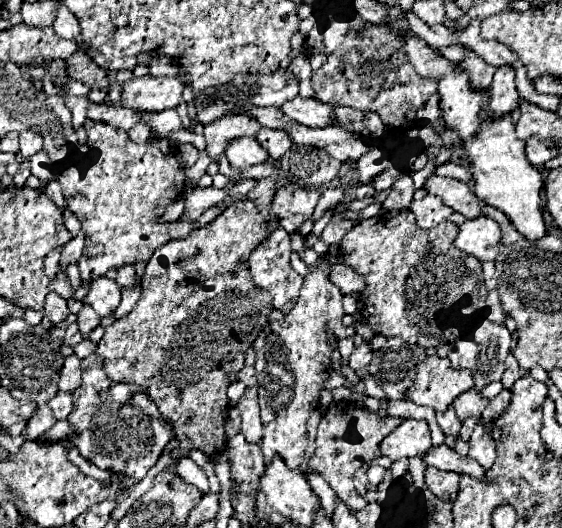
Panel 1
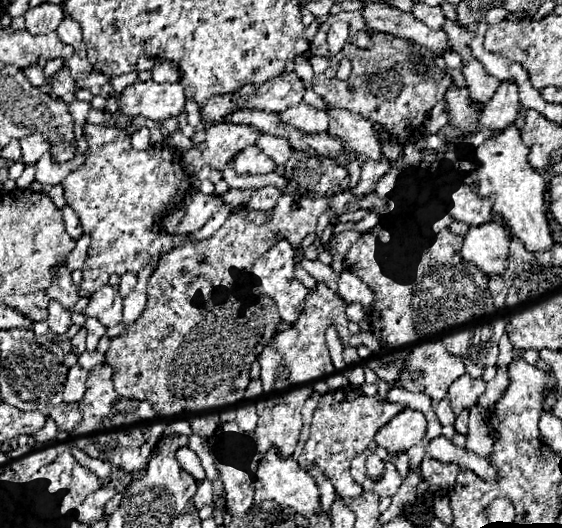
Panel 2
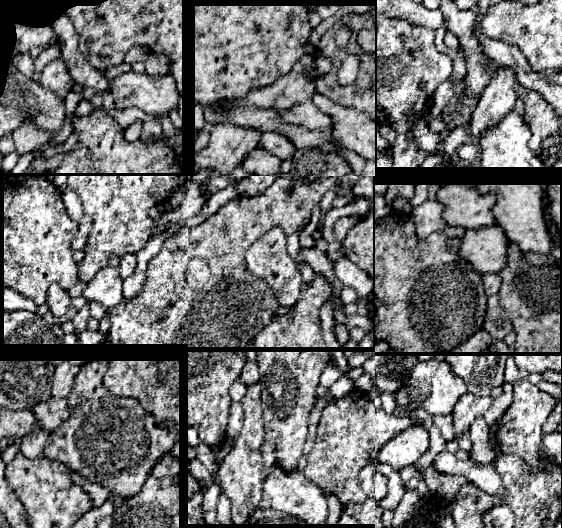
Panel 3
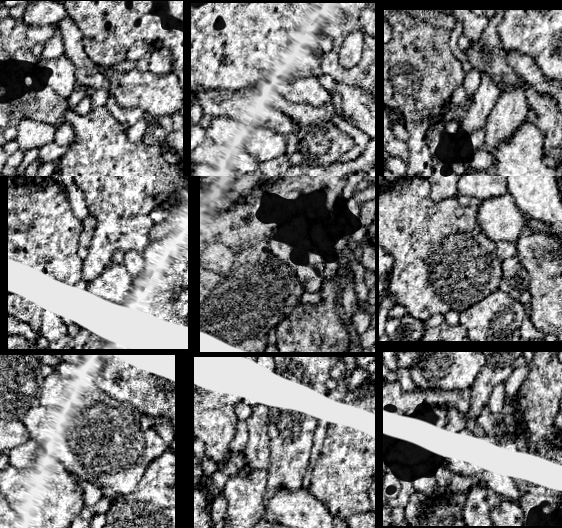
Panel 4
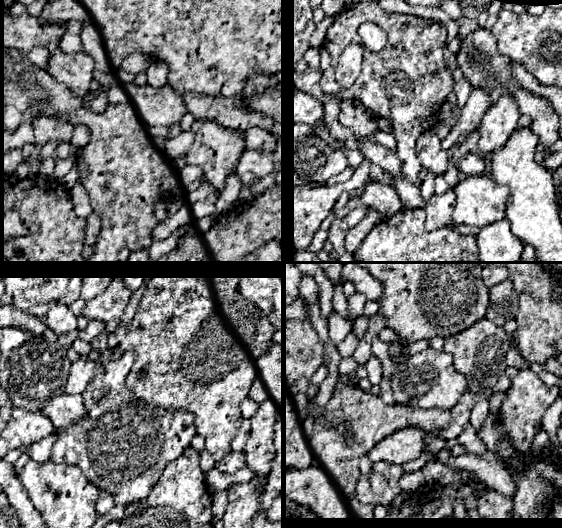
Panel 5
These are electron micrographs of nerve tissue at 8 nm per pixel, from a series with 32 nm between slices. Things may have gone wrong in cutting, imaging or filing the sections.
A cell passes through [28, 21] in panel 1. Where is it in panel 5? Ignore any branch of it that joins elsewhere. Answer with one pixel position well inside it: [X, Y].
[63, 9]

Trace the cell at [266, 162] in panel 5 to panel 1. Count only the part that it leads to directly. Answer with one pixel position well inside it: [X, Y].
[245, 153]

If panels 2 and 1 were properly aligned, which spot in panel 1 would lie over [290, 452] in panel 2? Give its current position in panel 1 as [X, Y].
[295, 466]

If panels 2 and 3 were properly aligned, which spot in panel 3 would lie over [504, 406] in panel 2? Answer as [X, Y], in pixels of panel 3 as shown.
[507, 421]

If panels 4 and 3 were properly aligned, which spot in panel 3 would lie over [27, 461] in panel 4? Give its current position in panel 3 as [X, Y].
[35, 451]

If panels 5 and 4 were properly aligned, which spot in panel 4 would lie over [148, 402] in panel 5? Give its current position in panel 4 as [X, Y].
[127, 404]

